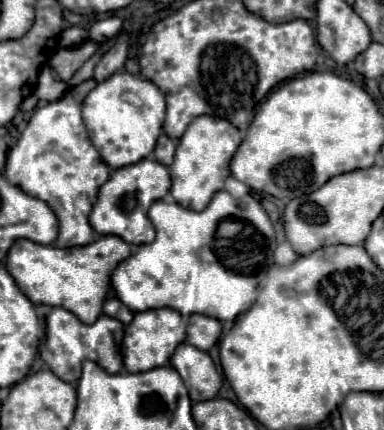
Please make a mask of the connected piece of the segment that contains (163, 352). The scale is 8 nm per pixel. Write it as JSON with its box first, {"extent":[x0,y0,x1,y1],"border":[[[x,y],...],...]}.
{"extent":[122,308,186,372],"border":[[[172,308],[136,312],[134,320],[124,330],[122,356],[124,356],[126,370],[128,372],[146,372],[146,370],[158,368],[158,366],[166,366],[174,348],[178,344],[182,344],[184,338],[186,338],[186,322],[180,316],[180,312],[176,312]]]}

